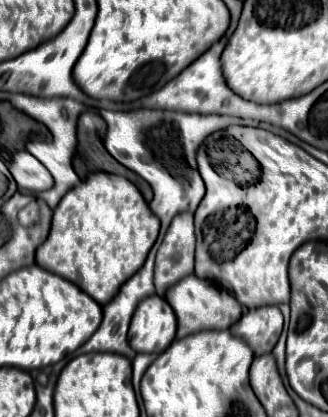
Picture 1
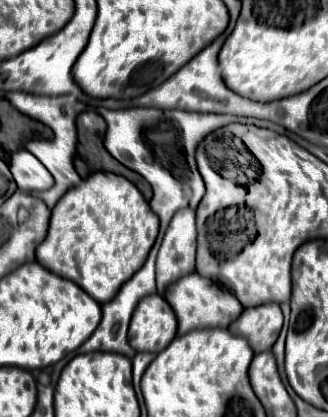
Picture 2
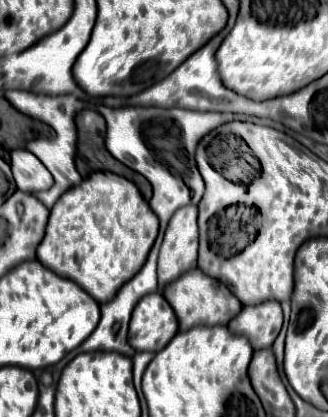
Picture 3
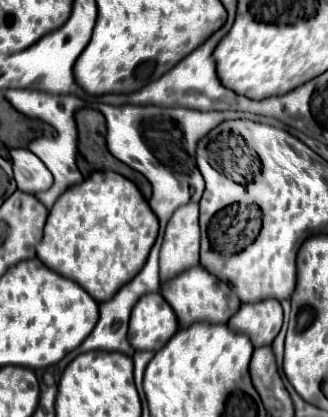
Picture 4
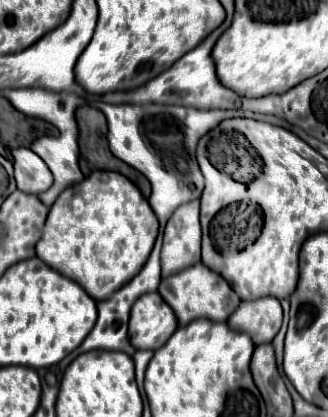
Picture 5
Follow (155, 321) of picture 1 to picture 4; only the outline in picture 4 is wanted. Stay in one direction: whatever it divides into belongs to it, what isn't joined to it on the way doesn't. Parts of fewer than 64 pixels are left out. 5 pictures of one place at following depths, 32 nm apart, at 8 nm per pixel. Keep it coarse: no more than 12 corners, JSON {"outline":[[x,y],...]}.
{"outline":[[142,296],[130,316],[134,350],[158,352],[178,330],[170,304]]}

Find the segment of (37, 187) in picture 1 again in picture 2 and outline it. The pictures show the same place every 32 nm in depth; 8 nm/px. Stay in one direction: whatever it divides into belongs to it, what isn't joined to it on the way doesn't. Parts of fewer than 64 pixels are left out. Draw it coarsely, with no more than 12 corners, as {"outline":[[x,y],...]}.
{"outline":[[28,150],[12,154],[10,172],[24,192],[54,186],[52,174]]}

